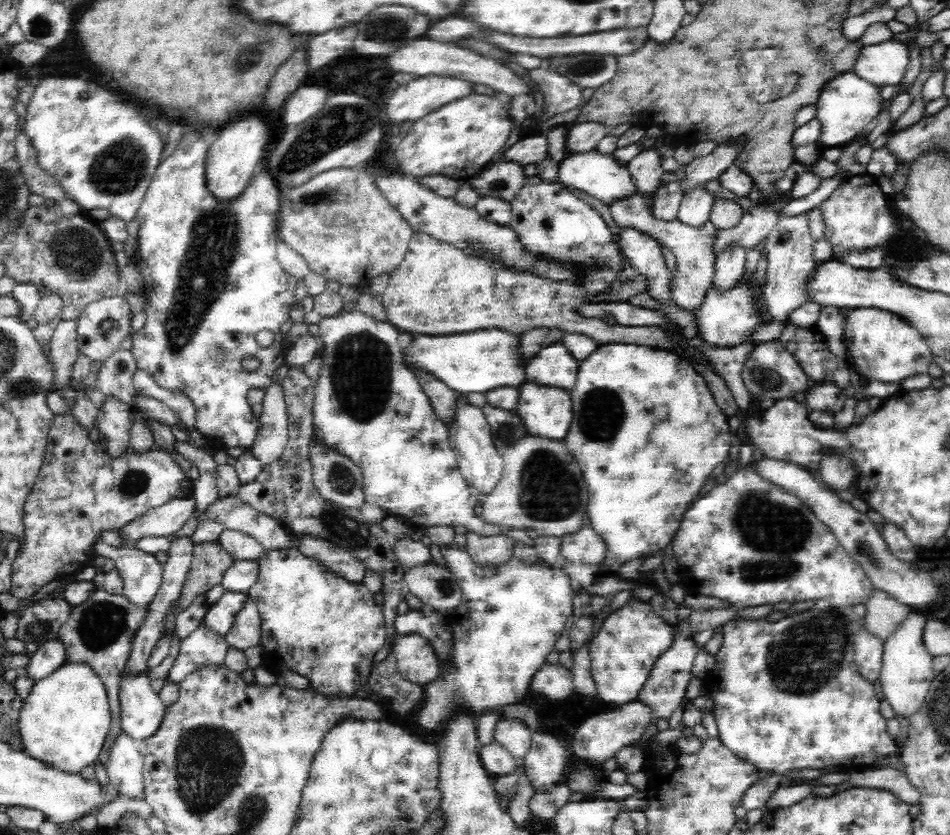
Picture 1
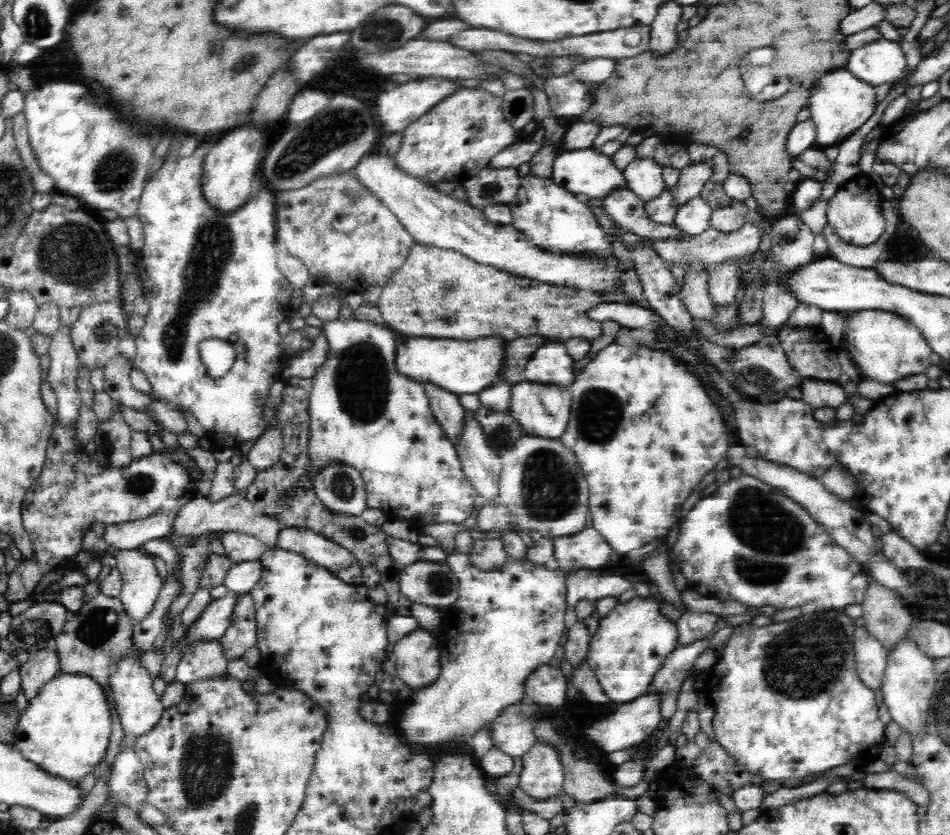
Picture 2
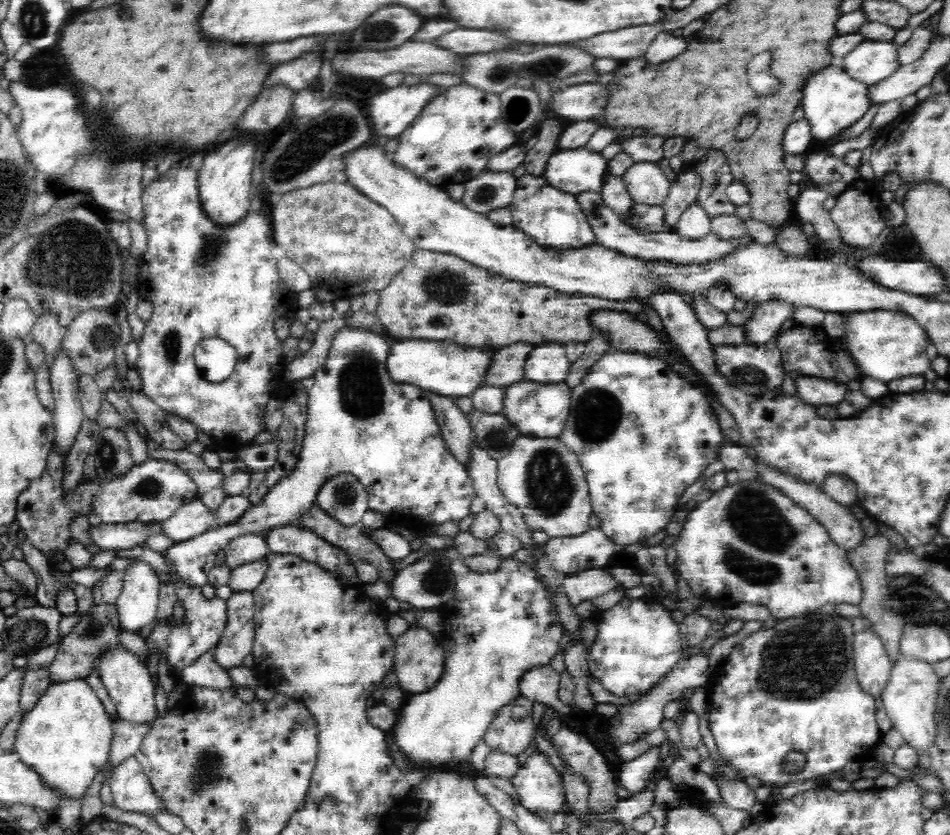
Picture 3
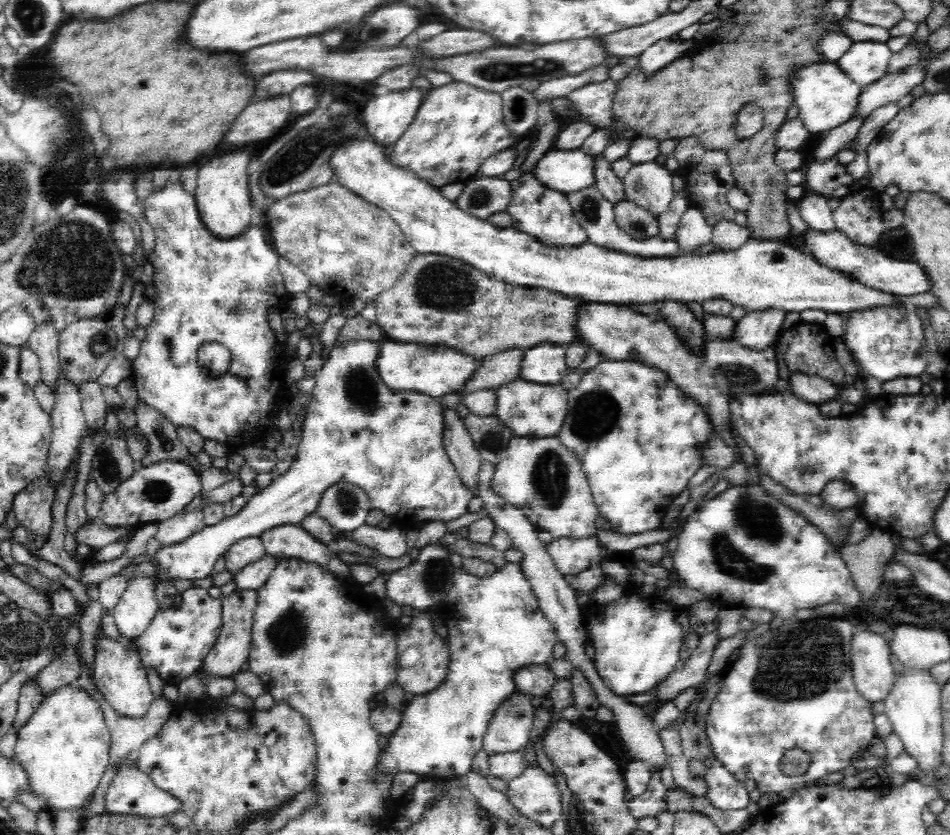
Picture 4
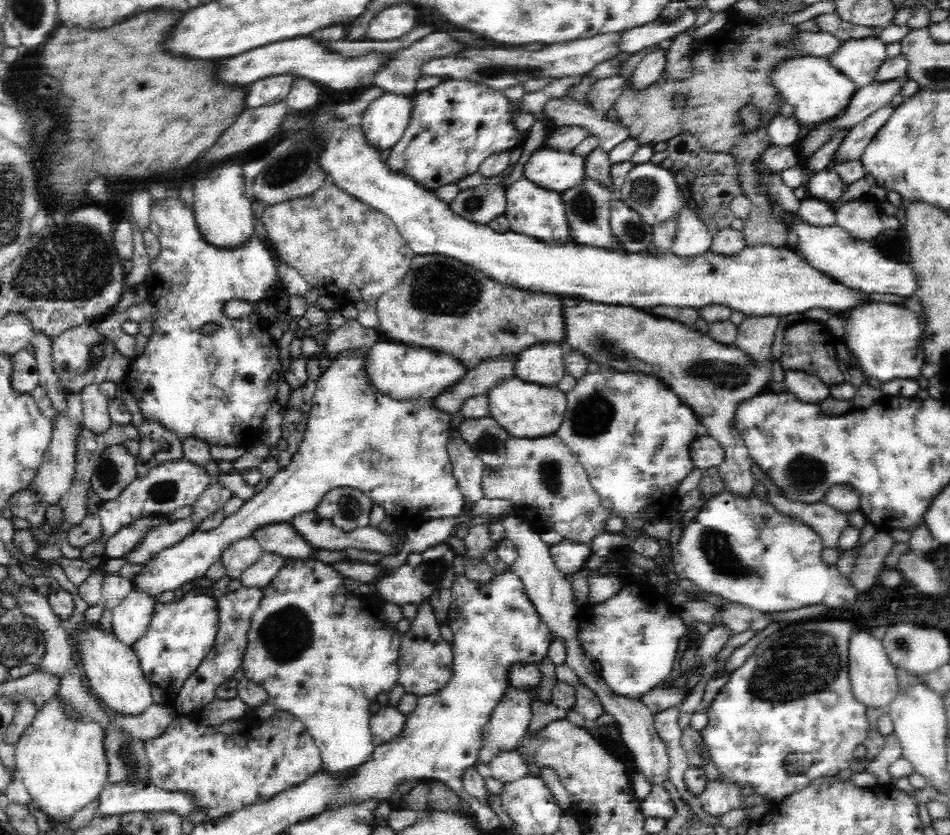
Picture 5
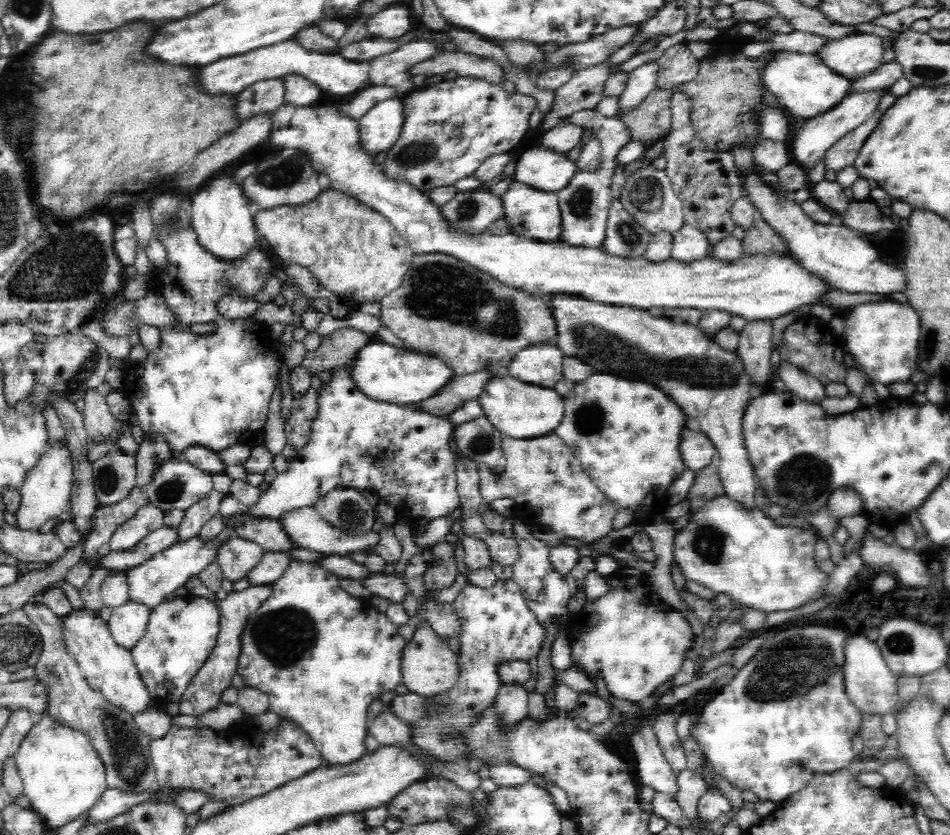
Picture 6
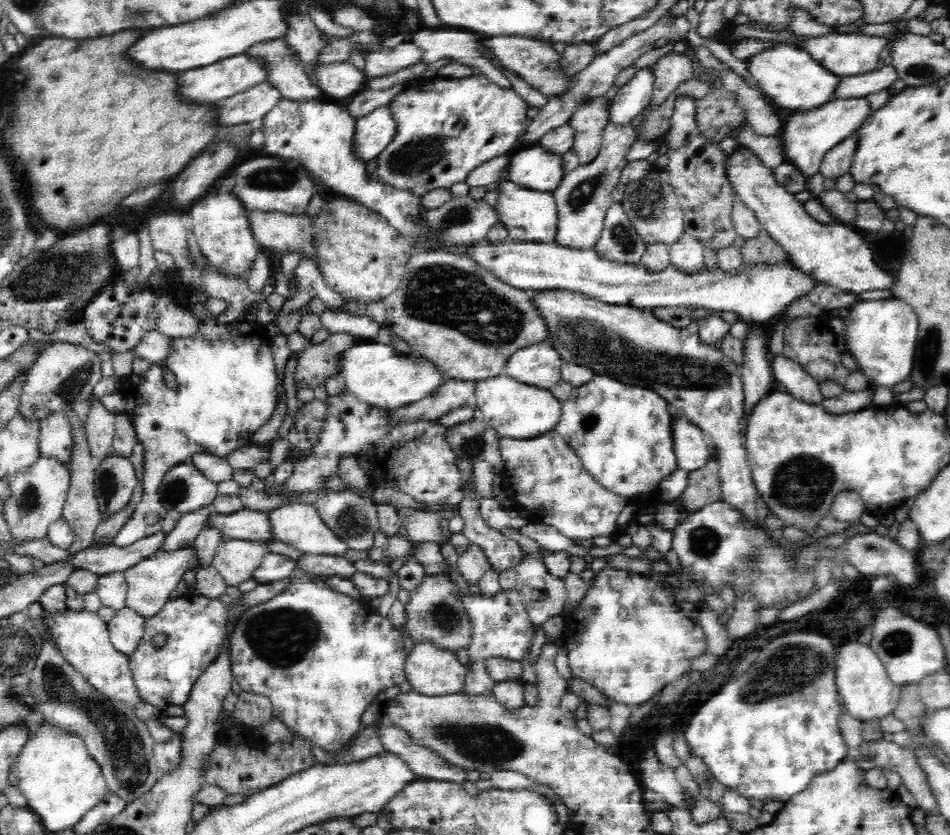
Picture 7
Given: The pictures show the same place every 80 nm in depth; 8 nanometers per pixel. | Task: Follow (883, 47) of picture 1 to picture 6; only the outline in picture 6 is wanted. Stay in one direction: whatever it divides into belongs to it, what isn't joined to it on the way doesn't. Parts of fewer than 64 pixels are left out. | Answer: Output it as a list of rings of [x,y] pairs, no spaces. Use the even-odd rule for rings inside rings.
[[[855,33],[839,40],[827,40],[816,54],[836,74],[848,81],[856,81],[879,68],[884,52],[882,38]]]

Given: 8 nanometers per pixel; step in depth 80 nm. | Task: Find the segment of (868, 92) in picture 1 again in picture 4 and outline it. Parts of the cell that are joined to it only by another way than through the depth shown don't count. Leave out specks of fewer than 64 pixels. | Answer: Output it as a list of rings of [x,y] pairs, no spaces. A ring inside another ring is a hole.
[[[822,60],[804,64],[789,75],[792,87],[792,104],[798,109],[797,117],[812,134],[813,138],[820,137],[831,128],[840,126],[850,120],[855,114],[856,104],[862,88],[853,82],[839,68],[836,62]]]

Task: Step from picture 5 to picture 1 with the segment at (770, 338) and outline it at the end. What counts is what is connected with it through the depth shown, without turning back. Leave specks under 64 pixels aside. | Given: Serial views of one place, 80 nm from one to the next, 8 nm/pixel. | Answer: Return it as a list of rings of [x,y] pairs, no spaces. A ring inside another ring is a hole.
[[[806,213],[792,217],[781,214],[777,227],[764,241],[768,258],[767,283],[763,295],[765,313],[774,322],[786,322],[796,307],[808,301],[806,282],[817,265],[812,255],[815,240],[808,228]]]

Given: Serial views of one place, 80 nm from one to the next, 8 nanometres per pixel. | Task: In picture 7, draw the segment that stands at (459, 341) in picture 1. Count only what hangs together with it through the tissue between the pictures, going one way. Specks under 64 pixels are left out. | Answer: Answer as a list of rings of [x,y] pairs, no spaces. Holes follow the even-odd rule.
[[[364,340],[350,346],[340,354],[336,363],[339,366],[336,376],[340,380],[343,378],[344,389],[360,401],[387,411],[430,396],[444,382],[443,374],[436,370],[435,363],[417,355],[406,356],[389,345],[375,341]]]

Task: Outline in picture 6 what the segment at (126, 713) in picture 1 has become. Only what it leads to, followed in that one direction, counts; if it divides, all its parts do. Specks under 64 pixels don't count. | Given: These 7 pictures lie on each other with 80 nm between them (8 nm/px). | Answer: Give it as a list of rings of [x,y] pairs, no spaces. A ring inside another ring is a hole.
[[[84,608],[60,617],[64,647],[78,663],[83,678],[92,690],[103,695],[105,700],[130,714],[138,714],[147,709],[151,695],[140,679],[140,673],[134,665],[131,651],[124,649],[112,639],[108,624],[95,611]]]

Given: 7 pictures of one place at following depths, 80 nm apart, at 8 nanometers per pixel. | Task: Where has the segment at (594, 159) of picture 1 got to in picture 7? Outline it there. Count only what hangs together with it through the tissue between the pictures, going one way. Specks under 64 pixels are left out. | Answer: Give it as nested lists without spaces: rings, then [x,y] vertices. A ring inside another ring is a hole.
[[[534,145],[513,152],[506,172],[508,180],[518,186],[552,193],[563,180],[562,158]]]

